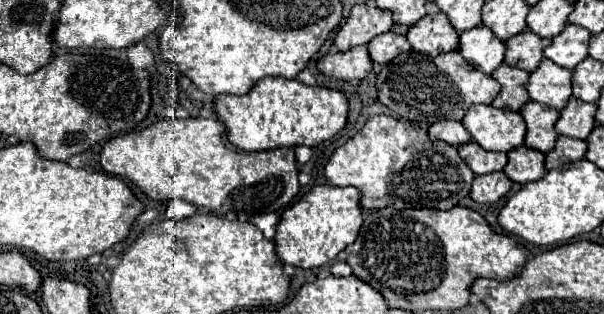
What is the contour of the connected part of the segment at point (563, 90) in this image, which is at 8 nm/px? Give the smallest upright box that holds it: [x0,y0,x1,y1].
[526,58,572,110]

